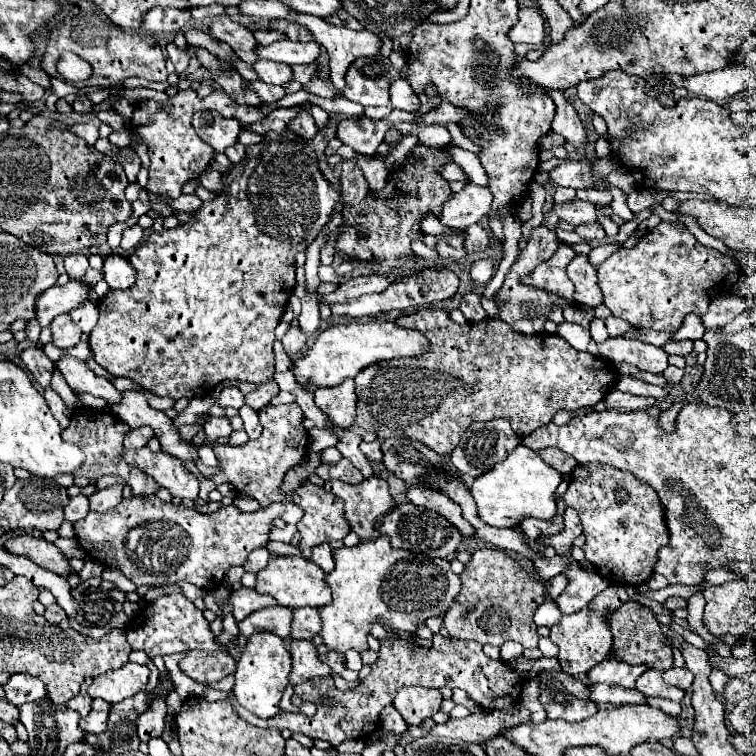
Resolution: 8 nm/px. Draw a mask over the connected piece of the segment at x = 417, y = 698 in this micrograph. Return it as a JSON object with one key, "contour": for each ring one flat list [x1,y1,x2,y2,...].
{"contour":[[402,687,394,699,394,707,400,711,400,715,410,727,422,725,424,719,440,711,440,705,440,691,426,687]]}

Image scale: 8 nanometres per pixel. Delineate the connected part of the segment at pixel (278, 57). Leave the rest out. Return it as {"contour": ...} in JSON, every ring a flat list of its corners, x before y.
{"contour":[[276,41,272,45,258,45,256,53,260,59,268,61,280,61,286,65,296,65,296,63,314,63,320,57,322,47,316,41,300,43,300,41]]}

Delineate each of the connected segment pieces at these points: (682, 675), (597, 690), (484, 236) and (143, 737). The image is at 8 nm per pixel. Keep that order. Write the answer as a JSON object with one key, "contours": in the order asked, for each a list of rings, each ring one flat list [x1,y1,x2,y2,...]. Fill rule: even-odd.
{"contours":[[[672,667,672,669,668,669,664,673,664,681,670,683,670,685,674,685,674,687,680,687,680,689,688,691,692,687,694,677,692,677,692,673,688,669,676,669,676,667]],[[598,683,590,687,590,699,598,705,626,705,626,703,636,703,644,705,646,697,636,691,636,689,622,689,618,685,608,685,608,683]],[[480,225,468,227,464,231,464,247,466,247,468,253,472,253,472,251,484,251,488,245,490,245,490,235]],[[158,697,152,703,152,709,144,711,136,719,136,729,138,729,140,741,146,743,152,737,160,737,162,729,164,729,164,719,166,719,166,701,164,701,164,697]]]}

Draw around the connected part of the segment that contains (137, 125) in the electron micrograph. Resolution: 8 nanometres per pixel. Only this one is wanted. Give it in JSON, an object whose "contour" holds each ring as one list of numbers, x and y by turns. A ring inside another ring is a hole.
{"contour":[[186,89,178,91,172,99,162,101,162,103,152,101,152,99,142,99,134,105,134,113,130,117,130,123,134,125,134,131,140,135,140,139,146,143,148,155,150,155,150,175,148,175,146,191,152,191,156,195,168,195,168,197,176,199,176,197,182,195,182,187,184,187,186,181,196,179,196,177,202,175,202,171,206,169,206,165,214,157,214,149,210,149,194,133,192,118,197,111,211,111,213,109,224,117,238,119,240,127,246,127,246,125,252,125,256,121,264,119,264,113,262,113,260,107,256,107,256,105,238,105,222,89,214,89,208,97,199,97,196,90]]}

